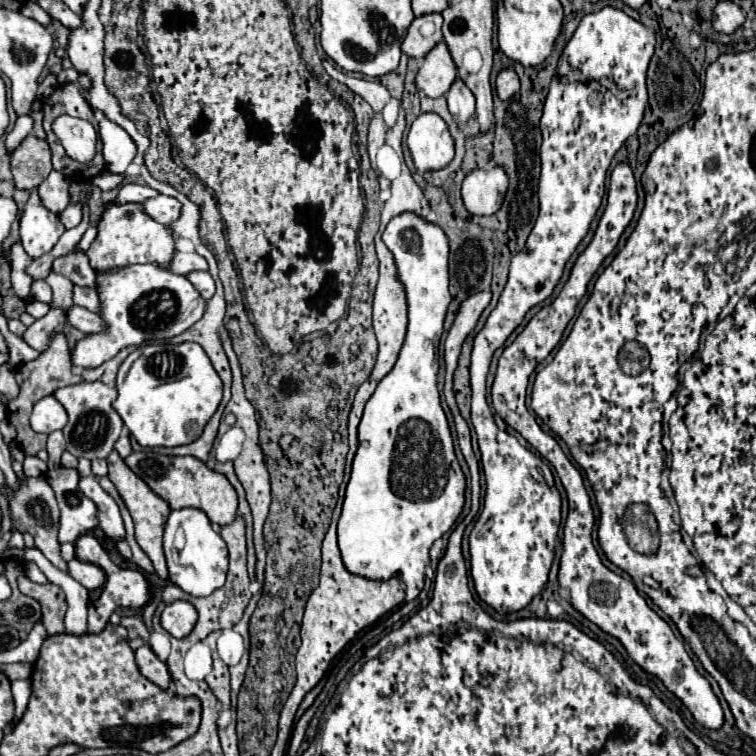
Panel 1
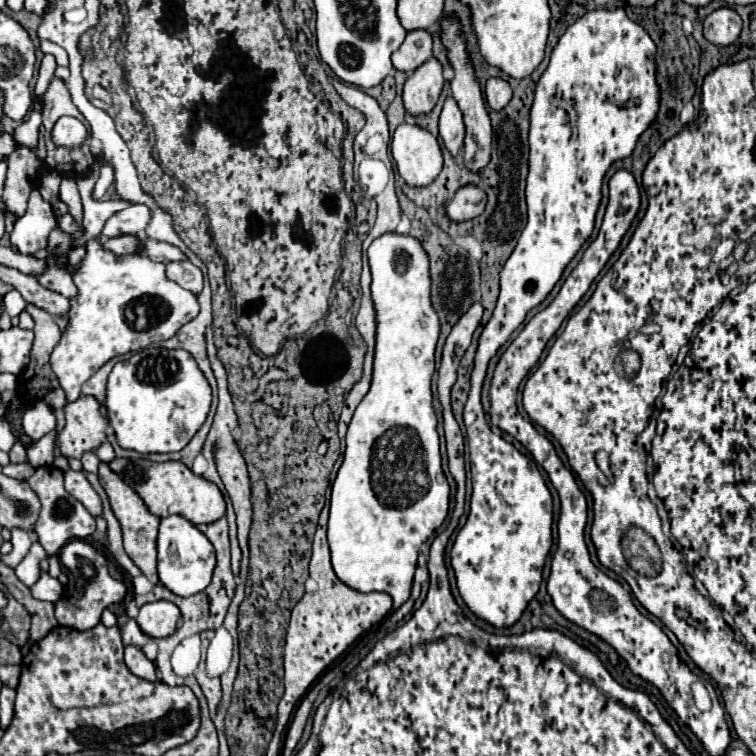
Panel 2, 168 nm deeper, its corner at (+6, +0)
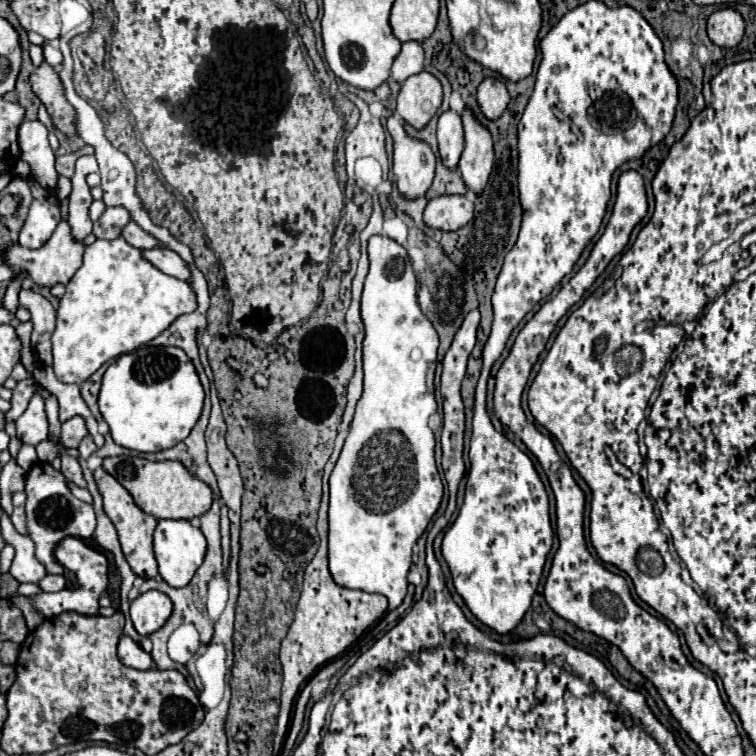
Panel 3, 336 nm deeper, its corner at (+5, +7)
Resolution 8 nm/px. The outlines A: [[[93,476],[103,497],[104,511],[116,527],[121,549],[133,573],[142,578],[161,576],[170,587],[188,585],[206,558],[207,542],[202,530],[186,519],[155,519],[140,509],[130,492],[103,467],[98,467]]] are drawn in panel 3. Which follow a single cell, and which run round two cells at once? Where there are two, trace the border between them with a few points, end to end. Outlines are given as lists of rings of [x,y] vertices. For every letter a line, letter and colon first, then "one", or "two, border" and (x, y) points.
A: two, border (158, 520), (152, 533), (152, 548), (159, 575)

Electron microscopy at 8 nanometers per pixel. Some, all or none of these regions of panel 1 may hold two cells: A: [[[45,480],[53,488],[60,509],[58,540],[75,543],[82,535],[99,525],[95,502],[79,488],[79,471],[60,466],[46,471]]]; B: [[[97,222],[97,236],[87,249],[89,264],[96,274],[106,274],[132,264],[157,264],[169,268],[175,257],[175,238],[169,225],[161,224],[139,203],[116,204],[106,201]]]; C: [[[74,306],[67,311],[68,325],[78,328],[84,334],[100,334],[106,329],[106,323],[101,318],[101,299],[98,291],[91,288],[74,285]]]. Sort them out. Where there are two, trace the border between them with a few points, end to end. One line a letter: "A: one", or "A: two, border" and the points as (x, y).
A: one
B: one
C: two, border (74, 305), (80, 305), (99, 313)

